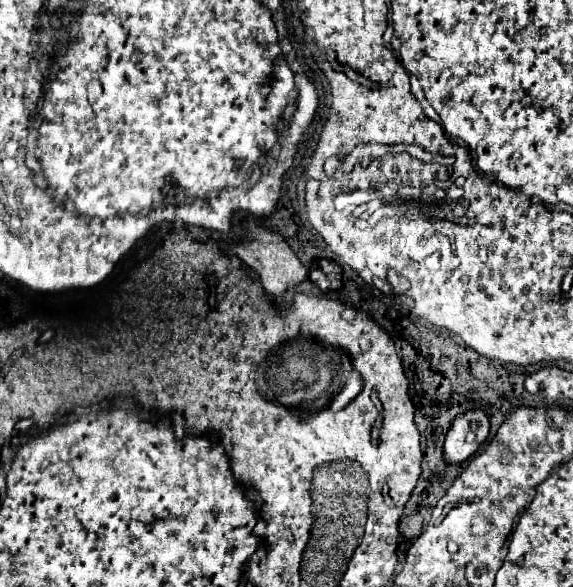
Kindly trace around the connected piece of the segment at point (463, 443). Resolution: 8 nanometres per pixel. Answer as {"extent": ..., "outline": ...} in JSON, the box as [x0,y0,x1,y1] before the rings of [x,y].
{"extent":[443,410,489,464],"outline":[[[469,410],[457,416],[445,436],[443,458],[447,464],[469,460],[489,436],[489,420],[481,410]]]}

